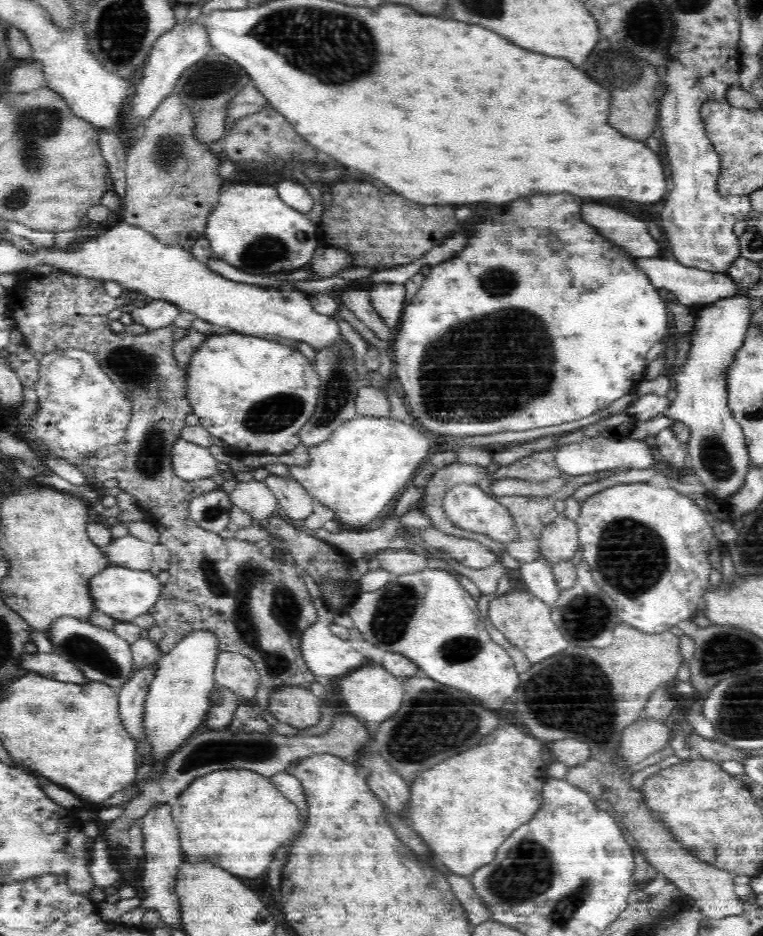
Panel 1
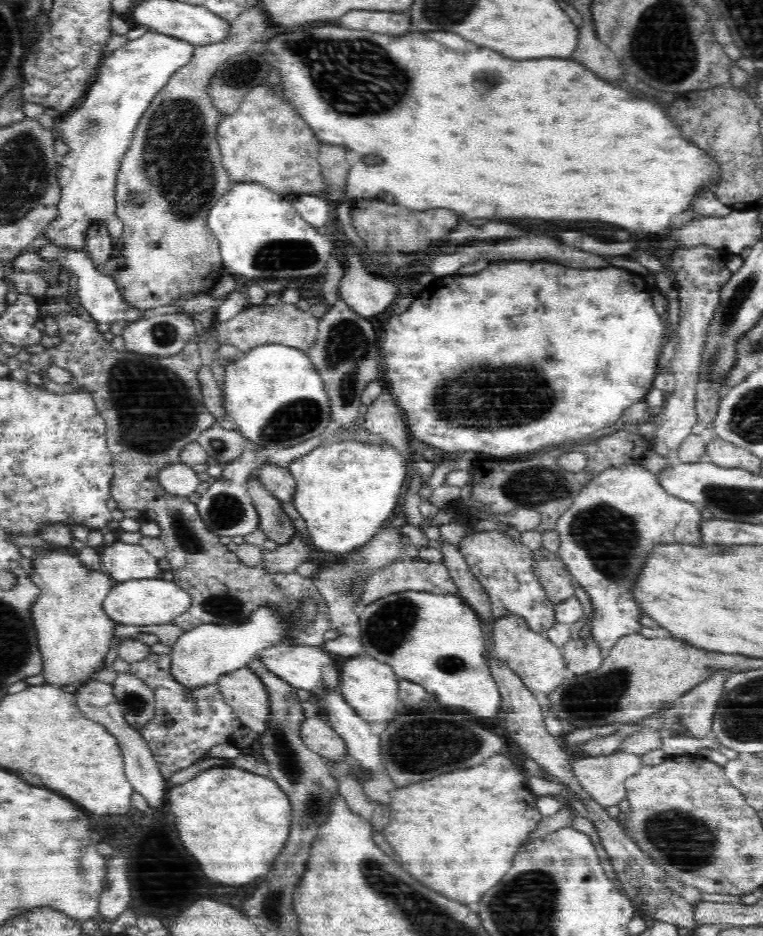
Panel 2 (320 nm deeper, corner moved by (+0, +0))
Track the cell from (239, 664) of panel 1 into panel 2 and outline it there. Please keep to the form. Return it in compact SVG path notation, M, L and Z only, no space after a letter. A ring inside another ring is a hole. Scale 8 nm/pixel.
M247 666L220 676L218 690L241 722L260 733L268 720L268 691L256 673Z

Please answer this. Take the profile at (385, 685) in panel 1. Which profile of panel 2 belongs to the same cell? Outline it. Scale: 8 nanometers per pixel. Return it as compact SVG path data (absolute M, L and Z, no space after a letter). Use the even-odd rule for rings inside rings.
M353 656L345 662L340 672L341 694L346 702L369 723L390 721L399 708L398 678L387 664L378 662L372 657Z

